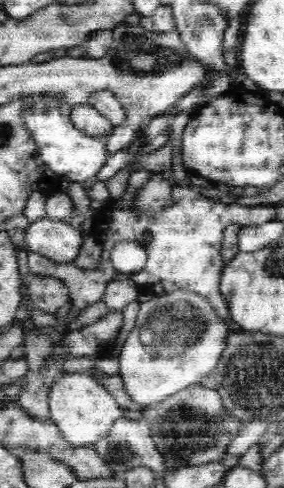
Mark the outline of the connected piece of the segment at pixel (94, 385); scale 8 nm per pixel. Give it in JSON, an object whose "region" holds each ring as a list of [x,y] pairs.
{"region":[[[72,372],[59,375],[50,391],[50,419],[58,426],[63,438],[76,447],[96,444],[109,432],[112,424],[123,417],[114,397],[96,379],[86,374]]]}

